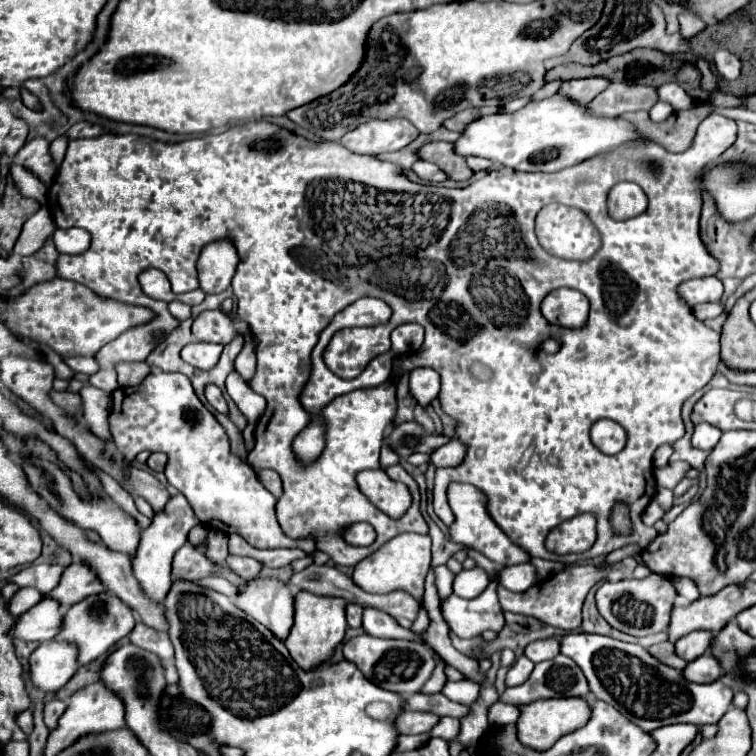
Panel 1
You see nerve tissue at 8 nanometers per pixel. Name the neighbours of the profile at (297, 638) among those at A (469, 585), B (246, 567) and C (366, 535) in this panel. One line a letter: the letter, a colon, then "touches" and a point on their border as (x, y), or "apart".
A: apart
B: apart
C: apart

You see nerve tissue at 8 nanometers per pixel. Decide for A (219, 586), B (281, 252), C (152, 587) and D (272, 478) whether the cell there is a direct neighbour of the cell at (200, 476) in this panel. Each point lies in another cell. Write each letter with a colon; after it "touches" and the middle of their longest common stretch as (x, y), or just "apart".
A: apart
B: touches (291, 536)
C: touches (189, 504)
D: touches (264, 486)

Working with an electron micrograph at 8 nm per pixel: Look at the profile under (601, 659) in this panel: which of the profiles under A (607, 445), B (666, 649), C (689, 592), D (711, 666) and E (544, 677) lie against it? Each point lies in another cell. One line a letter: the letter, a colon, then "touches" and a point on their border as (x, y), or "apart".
A: apart
B: touches (662, 661)
C: apart
D: touches (696, 682)
E: touches (580, 670)

